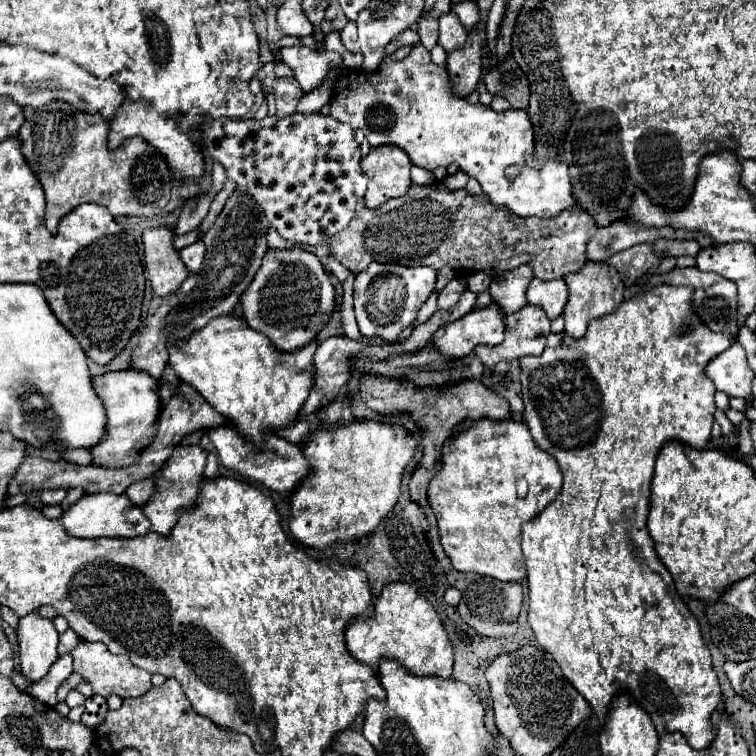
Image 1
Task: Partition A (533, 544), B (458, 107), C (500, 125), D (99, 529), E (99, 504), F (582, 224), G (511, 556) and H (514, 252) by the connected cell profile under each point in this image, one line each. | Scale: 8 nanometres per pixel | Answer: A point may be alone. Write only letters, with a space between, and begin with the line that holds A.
A
B C
D E
F H
G

